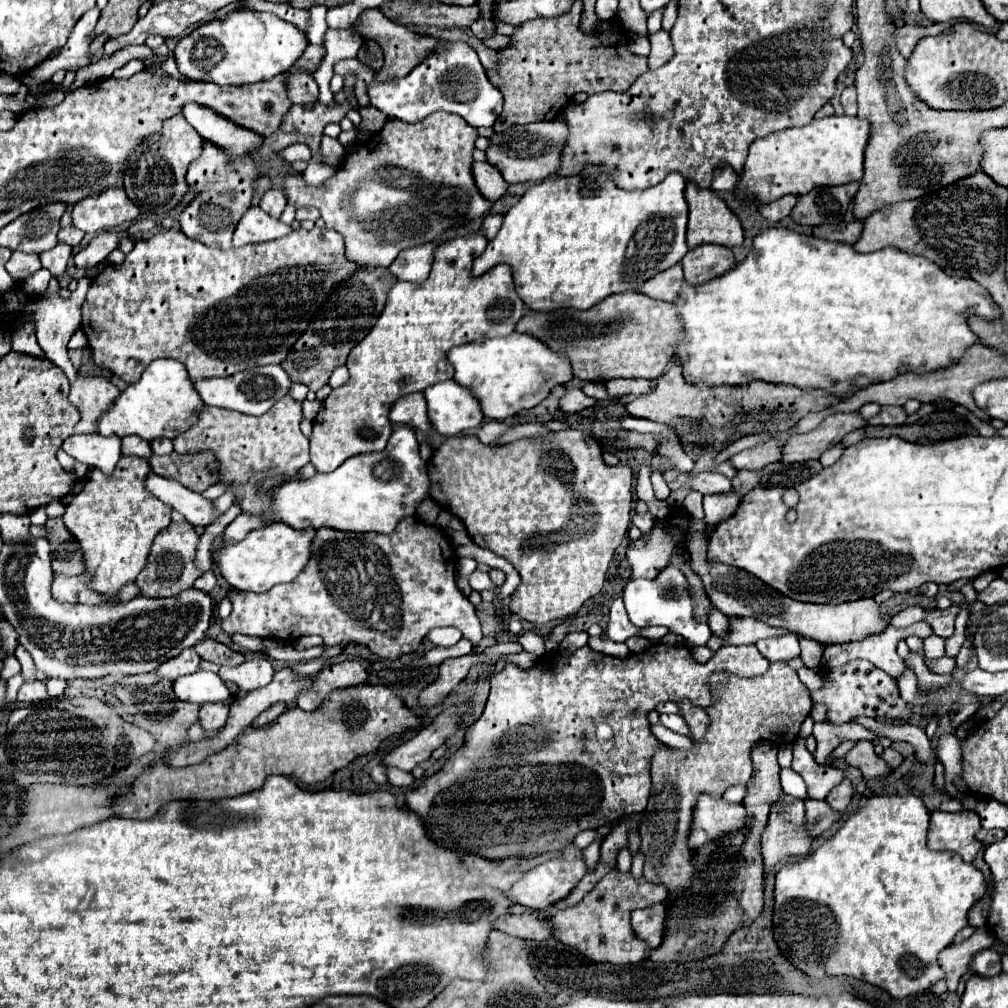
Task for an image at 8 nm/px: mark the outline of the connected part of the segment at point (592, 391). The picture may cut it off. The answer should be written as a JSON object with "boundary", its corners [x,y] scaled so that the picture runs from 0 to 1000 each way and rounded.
{"boundary":[[[580,380],[578,382],[578,388],[580,388],[580,392],[586,392],[586,394],[590,394],[590,396],[594,396],[594,398],[608,398],[606,394],[604,394],[604,390],[602,390],[602,386],[600,386],[600,382],[598,380]]]}

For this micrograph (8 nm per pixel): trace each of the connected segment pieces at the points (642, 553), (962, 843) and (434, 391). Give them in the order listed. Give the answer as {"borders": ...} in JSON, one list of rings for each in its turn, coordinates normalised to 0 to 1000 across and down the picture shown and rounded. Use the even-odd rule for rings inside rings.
{"borders":[[[[650,525],[640,545],[622,545],[622,555],[628,564],[626,572],[650,574],[654,566],[664,561],[668,545],[670,537],[664,533],[664,529],[660,525]]],[[[926,805],[924,807],[924,822],[920,840],[926,844],[947,844],[955,850],[957,856],[965,856],[967,850],[973,844],[974,836],[967,832],[967,826],[973,822],[973,813],[965,805],[949,805],[949,807],[938,807],[938,805]]],[[[451,378],[432,380],[422,386],[426,416],[438,432],[453,432],[479,420],[475,396]]]]}

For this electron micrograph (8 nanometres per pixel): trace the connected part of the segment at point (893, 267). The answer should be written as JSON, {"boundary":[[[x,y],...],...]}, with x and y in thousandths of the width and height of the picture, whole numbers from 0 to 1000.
{"boundary":[[[765,225],[755,229],[749,235],[747,249],[741,253],[741,257],[733,263],[729,263],[723,271],[701,279],[699,283],[678,283],[674,295],[672,295],[672,311],[676,311],[676,316],[680,320],[680,334],[676,342],[672,342],[670,354],[678,362],[678,374],[691,384],[711,384],[711,382],[741,382],[749,376],[763,378],[763,380],[777,380],[777,382],[789,382],[793,386],[814,386],[828,394],[838,394],[848,384],[862,384],[866,380],[876,380],[888,376],[892,370],[906,368],[906,370],[924,370],[928,366],[939,366],[939,362],[947,362],[961,346],[969,340],[969,332],[961,326],[961,314],[969,313],[977,318],[985,318],[985,314],[993,314],[993,307],[985,303],[985,297],[981,295],[979,287],[967,281],[965,277],[955,277],[947,273],[939,273],[936,267],[926,263],[922,257],[912,253],[894,251],[892,247],[874,247],[866,251],[850,251],[846,243],[818,239],[811,235],[799,235],[783,227]]]}

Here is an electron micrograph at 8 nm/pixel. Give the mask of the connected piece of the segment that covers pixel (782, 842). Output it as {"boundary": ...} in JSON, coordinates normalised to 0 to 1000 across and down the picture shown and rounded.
{"boundary":[[[775,789],[773,795],[765,803],[763,818],[761,818],[761,822],[757,826],[757,834],[755,834],[759,868],[769,864],[771,858],[775,858],[787,850],[799,852],[803,848],[803,840],[805,840],[805,832],[799,824],[799,799],[797,799],[797,795],[789,793],[785,789]]]}

